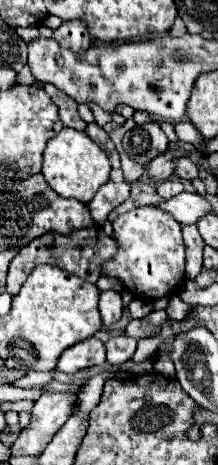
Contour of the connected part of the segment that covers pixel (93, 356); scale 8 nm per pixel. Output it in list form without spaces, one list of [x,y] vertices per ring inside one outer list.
[[[87,338],[71,348],[67,348],[59,362],[57,362],[57,370],[65,372],[65,374],[75,374],[79,370],[85,370],[89,366],[97,366],[105,362],[105,344],[99,342],[97,338]]]

